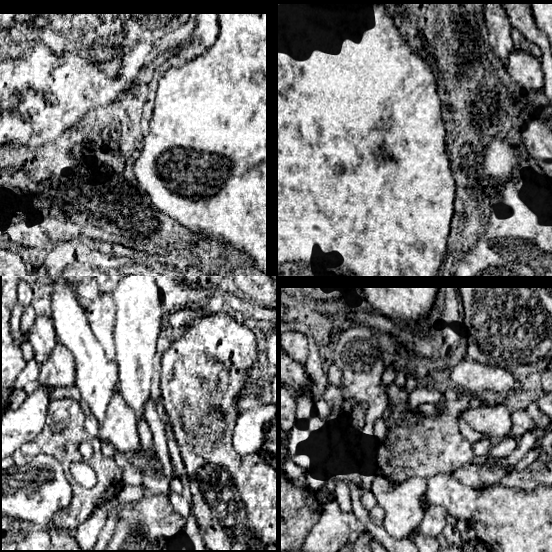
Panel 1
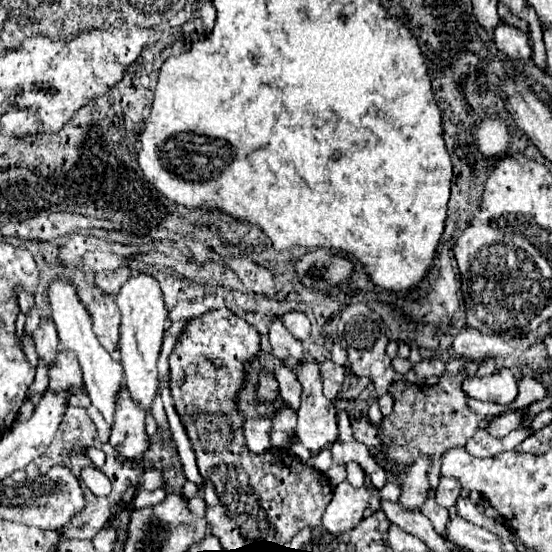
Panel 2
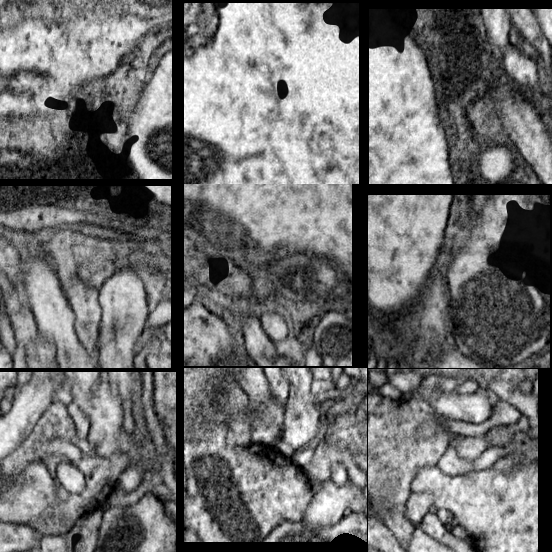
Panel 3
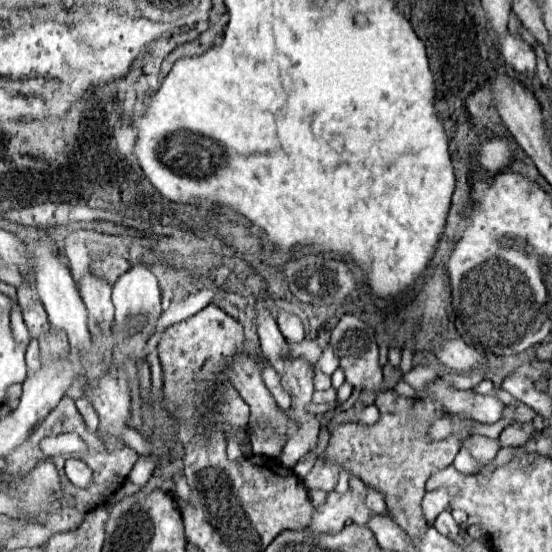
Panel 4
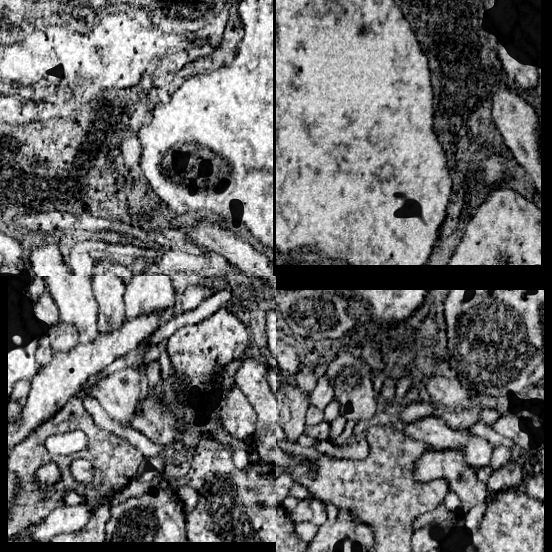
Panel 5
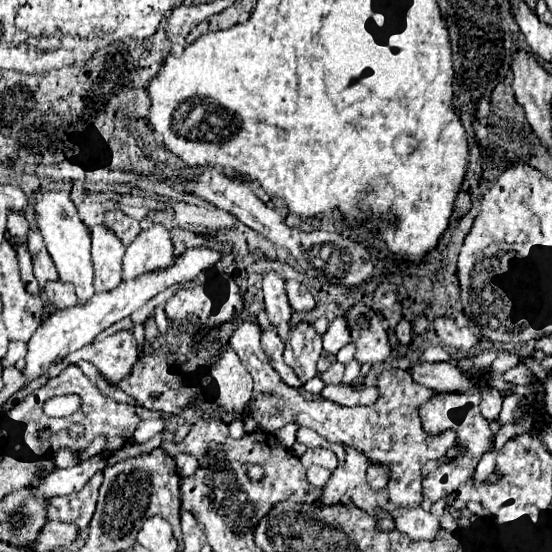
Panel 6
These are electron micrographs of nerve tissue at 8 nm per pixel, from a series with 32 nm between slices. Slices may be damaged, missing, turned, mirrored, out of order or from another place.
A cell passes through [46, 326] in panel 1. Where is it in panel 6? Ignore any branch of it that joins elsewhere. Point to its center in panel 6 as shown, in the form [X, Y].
[44, 271]

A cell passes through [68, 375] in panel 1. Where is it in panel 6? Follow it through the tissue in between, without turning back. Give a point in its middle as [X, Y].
[61, 295]

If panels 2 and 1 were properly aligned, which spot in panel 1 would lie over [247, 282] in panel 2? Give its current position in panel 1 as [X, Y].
[244, 283]

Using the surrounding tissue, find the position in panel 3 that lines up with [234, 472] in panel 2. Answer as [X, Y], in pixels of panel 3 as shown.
[217, 463]

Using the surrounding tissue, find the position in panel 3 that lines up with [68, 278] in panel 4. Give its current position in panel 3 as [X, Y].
[55, 280]

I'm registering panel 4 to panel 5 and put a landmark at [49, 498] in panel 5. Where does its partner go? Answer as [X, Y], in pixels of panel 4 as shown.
[45, 500]

